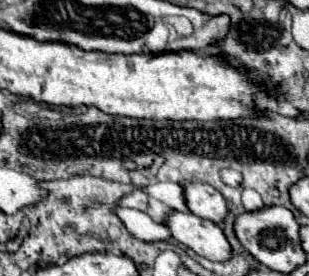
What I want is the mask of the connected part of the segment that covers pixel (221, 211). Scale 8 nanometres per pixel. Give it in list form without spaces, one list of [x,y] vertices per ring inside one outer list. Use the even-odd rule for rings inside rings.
[[[189,182],[187,186],[183,186],[183,194],[187,208],[195,216],[211,220],[215,224],[227,216],[227,200],[213,186],[203,182]]]

